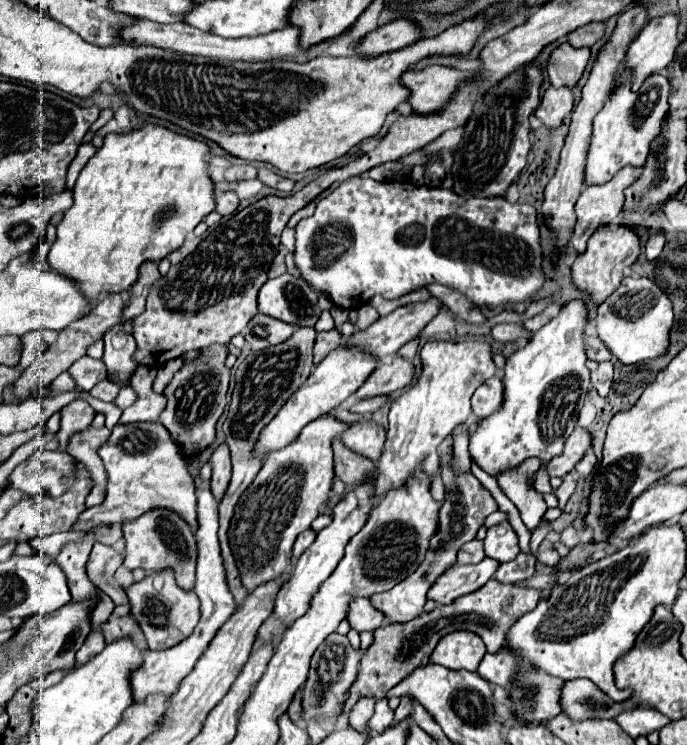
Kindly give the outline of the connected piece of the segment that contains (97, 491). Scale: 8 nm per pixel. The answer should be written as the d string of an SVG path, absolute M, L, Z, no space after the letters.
M95 485L93 486L92 490L90 491L90 494L88 494L85 506L86 507L93 507L95 505L100 505L104 501L106 496L106 488Z

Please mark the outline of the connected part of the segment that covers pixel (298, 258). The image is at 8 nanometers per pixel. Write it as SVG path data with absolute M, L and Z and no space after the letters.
M350 178L342 182L334 192L330 192L326 198L322 198L316 206L314 216L304 218L296 226L296 246L294 246L294 264L302 278L312 286L314 292L324 292L336 306L352 310L362 304L366 304L374 294L380 294L384 298L400 298L406 292L424 288L432 282L444 284L452 290L462 292L472 304L476 306L514 306L518 302L526 302L542 284L544 284L544 272L542 272L542 248L538 242L538 220L536 210L528 204L508 204L506 198L494 198L494 200L480 200L470 196L468 200L462 200L454 196L452 188L428 188L428 186L416 186L410 180L402 182L376 182L372 178Z

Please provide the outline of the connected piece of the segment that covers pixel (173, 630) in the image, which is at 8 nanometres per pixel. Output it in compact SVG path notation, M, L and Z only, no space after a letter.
M166 572L166 590L156 592L152 586L152 574L148 574L144 580L126 588L126 594L130 598L132 616L140 624L150 650L162 650L182 642L198 624L198 596L194 592L182 592L182 588L174 584L170 572Z

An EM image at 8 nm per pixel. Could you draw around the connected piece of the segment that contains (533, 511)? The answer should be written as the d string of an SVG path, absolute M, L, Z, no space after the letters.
M526 460L526 464L522 464L522 468L518 468L518 472L510 472L510 476L498 478L500 490L520 510L520 518L530 531L540 524L544 512L548 510L542 494L538 494L532 488L534 474L538 472L538 468L540 468L540 460Z

